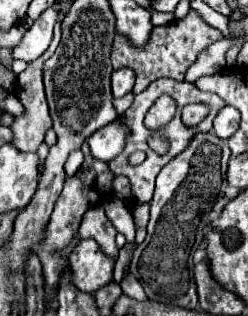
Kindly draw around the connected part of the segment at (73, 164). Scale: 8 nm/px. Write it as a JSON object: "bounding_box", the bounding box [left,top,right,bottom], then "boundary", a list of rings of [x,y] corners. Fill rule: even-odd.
{"bounding_box":[66,149,84,177],"boundary":[[[78,149],[78,151],[72,151],[70,153],[70,157],[68,157],[68,161],[66,161],[66,177],[68,175],[74,175],[78,169],[80,169],[80,165],[82,165],[82,161],[84,161],[84,157],[82,157],[82,151]]]}

